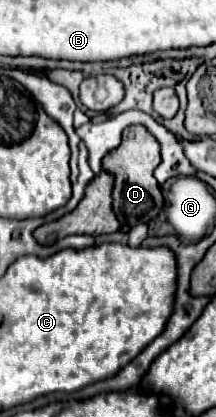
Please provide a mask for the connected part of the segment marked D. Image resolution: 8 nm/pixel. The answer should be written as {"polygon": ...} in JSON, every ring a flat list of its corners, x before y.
{"polygon":[[141,125,125,129,121,145,103,157,103,165,101,165,103,171,107,171,115,177,113,211,121,225,135,227,139,223,149,223,163,209,163,195,161,195,161,189,159,189,155,177,153,177,153,171,159,165,159,161,161,161,159,143]]}

